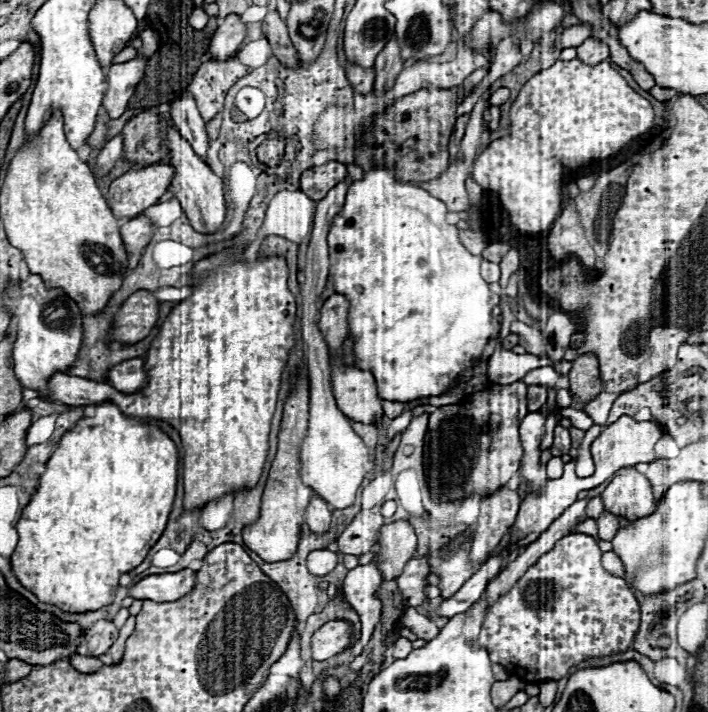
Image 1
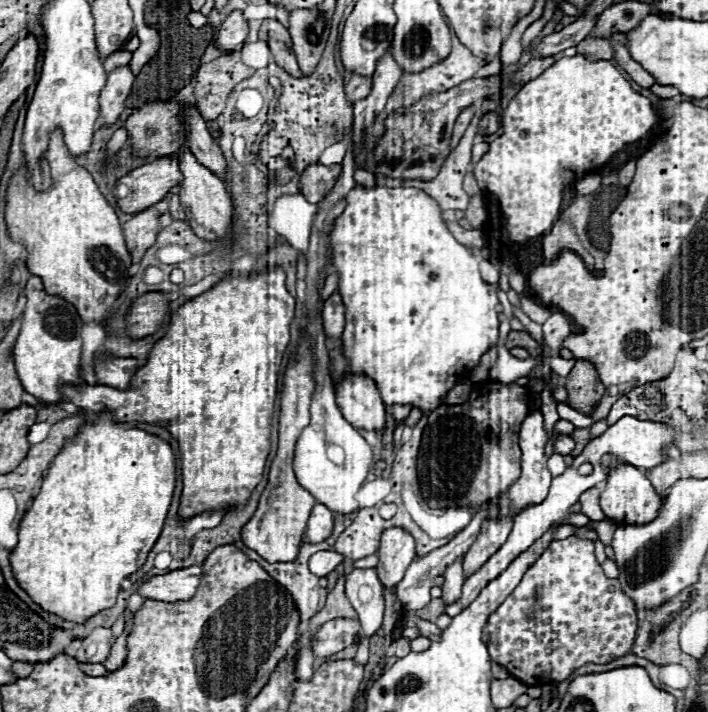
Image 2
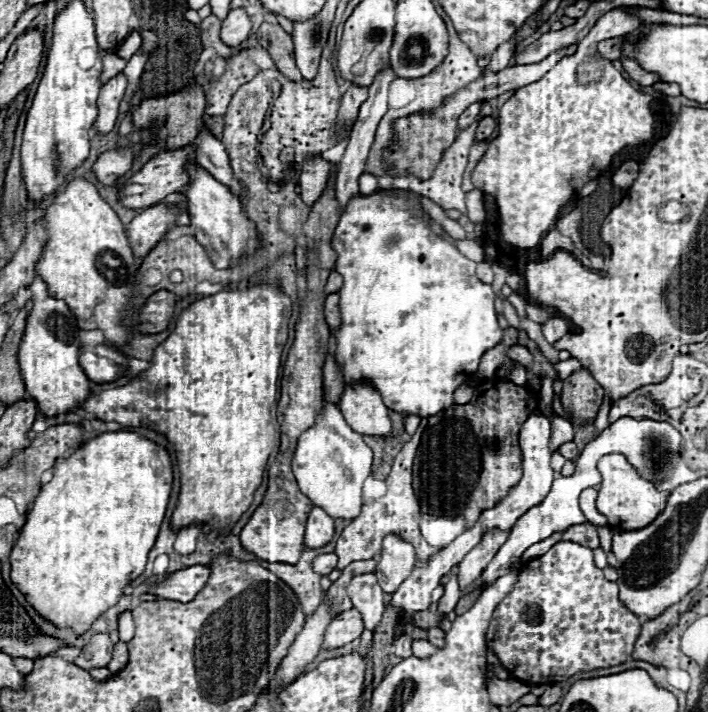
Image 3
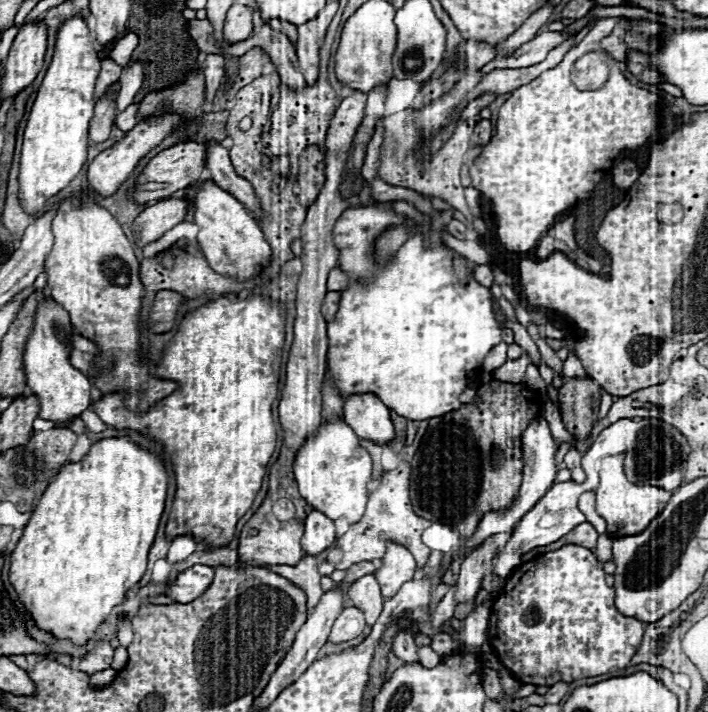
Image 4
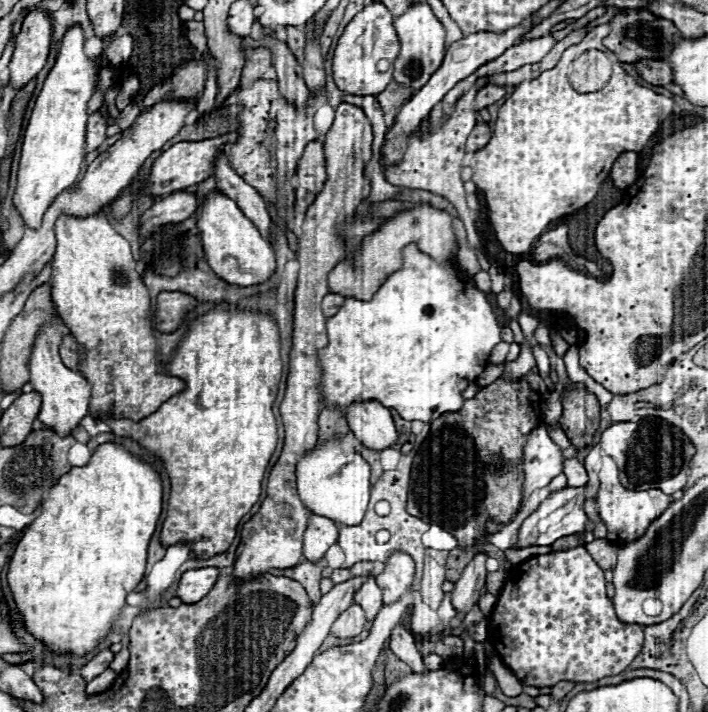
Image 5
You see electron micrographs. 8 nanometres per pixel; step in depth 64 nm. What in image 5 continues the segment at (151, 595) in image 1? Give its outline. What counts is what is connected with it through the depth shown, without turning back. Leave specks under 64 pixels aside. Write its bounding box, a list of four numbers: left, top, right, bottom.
[176,568,224,604]

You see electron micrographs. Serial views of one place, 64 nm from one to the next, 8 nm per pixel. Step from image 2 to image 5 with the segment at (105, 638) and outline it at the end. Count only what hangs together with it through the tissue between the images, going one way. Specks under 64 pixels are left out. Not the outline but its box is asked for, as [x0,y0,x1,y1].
[80,650,114,682]

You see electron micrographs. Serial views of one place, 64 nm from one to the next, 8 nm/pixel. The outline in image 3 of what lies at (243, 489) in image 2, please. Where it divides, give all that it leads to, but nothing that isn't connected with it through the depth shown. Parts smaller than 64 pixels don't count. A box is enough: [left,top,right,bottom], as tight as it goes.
[84,284,292,534]

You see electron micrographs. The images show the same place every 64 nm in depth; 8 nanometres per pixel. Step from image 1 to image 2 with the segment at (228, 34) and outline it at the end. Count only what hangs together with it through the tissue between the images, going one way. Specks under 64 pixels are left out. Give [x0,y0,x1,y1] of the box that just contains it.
[216,10,248,52]

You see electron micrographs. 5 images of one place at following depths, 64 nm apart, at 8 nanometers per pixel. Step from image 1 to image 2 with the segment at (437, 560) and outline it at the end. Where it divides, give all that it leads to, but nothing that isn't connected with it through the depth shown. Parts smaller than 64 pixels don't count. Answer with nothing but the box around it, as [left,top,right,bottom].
[442,560,464,604]

